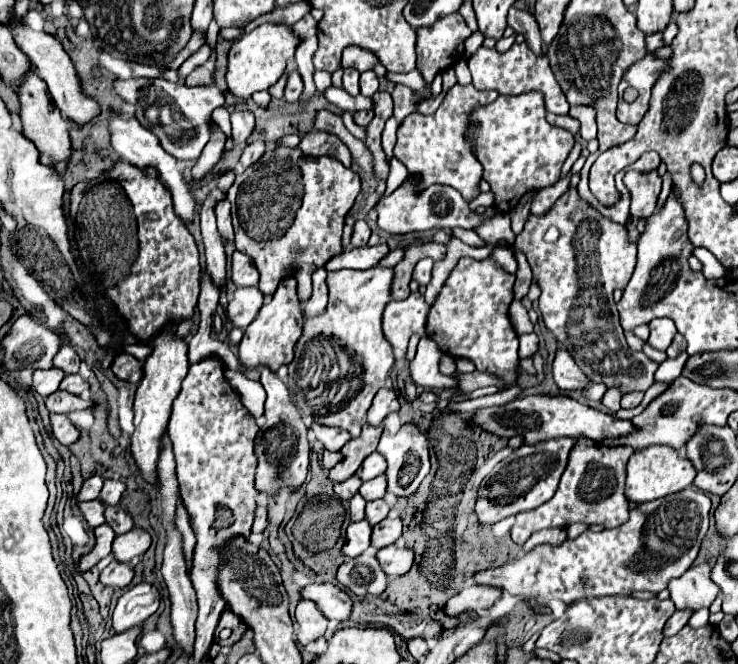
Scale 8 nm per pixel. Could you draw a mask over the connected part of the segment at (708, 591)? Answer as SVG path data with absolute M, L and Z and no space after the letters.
M706 563L672 579L666 589L670 591L670 599L678 611L698 611L702 607L710 607L720 591L720 587L710 579L710 567Z

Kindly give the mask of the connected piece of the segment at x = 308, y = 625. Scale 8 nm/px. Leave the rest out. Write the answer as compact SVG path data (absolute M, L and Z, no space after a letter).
M302 599L296 607L296 623L298 623L296 637L298 637L300 645L308 645L308 643L320 639L328 625L328 621L322 617L322 613L318 613L316 605L306 599Z

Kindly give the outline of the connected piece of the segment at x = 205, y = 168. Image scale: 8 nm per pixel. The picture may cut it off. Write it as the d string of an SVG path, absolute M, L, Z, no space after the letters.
M210 123L210 141L204 147L196 165L192 167L192 185L198 185L206 177L206 173L212 171L212 167L220 161L224 143L226 143L226 135L222 133L222 129L216 123Z

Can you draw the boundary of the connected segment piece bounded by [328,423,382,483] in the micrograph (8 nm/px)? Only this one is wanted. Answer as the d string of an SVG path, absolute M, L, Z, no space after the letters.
M366 423L366 425L362 427L360 437L350 439L350 441L340 449L340 453L344 455L344 459L330 469L328 479L330 479L332 483L342 483L342 481L346 481L348 477L352 477L352 475L356 473L356 469L360 467L360 463L362 463L370 453L376 451L380 433L382 433L380 427L372 427L372 425Z

